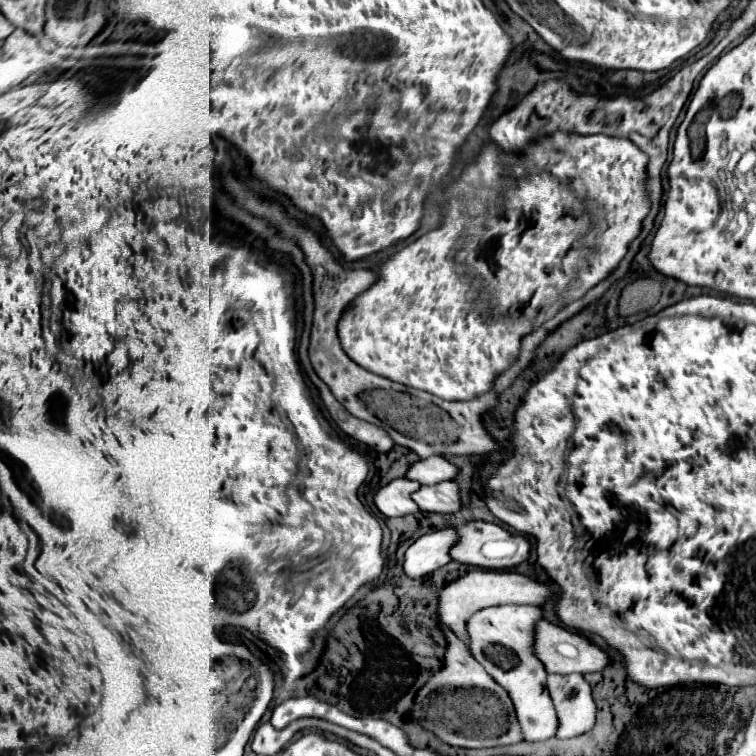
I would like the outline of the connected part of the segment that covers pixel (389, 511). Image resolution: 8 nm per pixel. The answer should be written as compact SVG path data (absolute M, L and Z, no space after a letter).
M392 480L390 484L382 486L376 496L374 502L378 506L378 510L384 516L406 516L406 514L416 514L416 502L412 502L412 492L416 492L416 488L420 488L420 484L412 482L412 480Z

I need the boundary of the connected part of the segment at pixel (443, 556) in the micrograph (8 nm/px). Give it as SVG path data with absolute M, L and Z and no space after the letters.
M452 528L430 532L420 536L408 550L404 560L404 572L408 578L422 578L432 574L450 562L450 548L456 542L456 532Z

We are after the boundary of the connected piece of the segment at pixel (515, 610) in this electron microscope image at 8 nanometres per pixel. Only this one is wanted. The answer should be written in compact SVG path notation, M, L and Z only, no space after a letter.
M504 604L482 608L480 612L474 612L466 622L472 656L484 666L496 684L508 692L518 724L528 742L548 740L556 734L556 710L552 708L552 700L544 688L546 674L540 660L532 656L532 626L540 618L542 616L538 606Z

